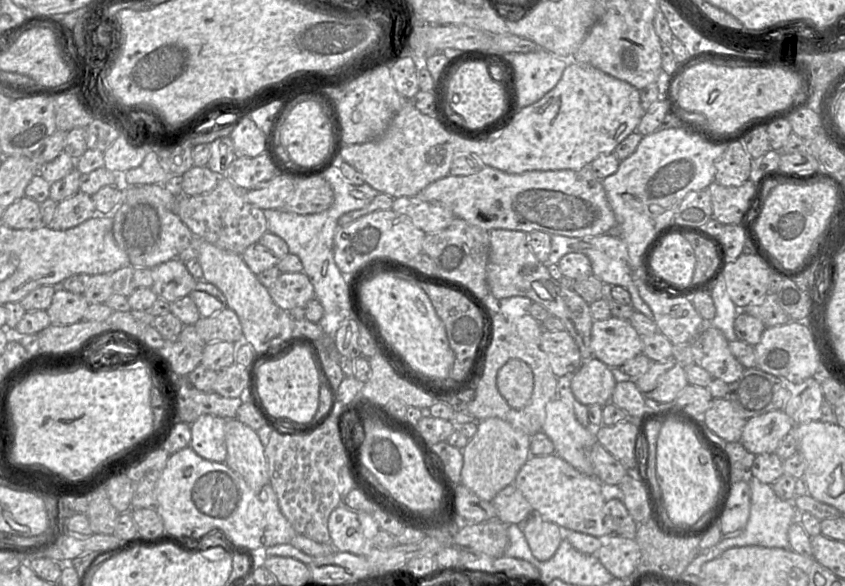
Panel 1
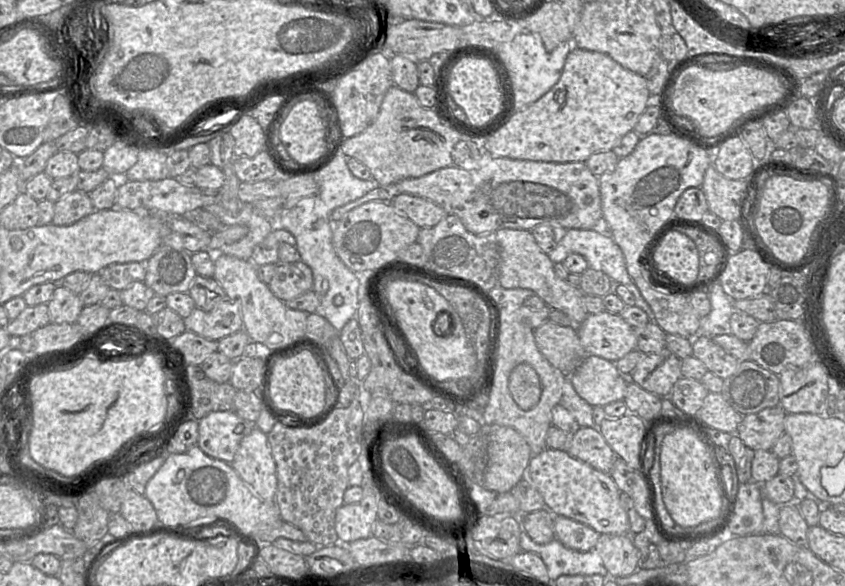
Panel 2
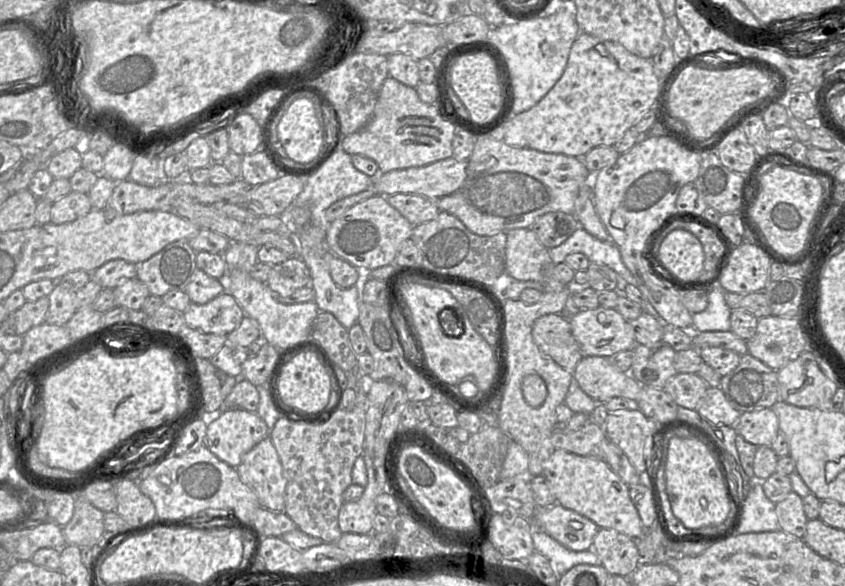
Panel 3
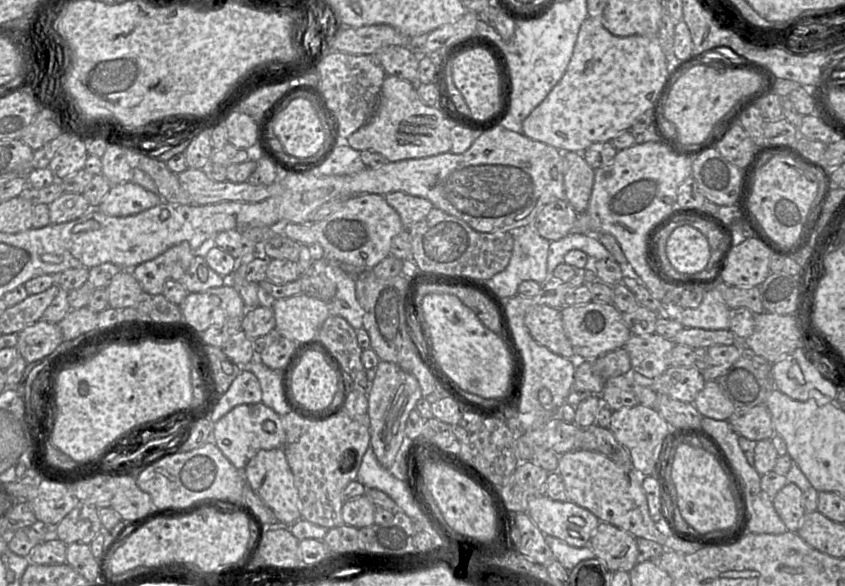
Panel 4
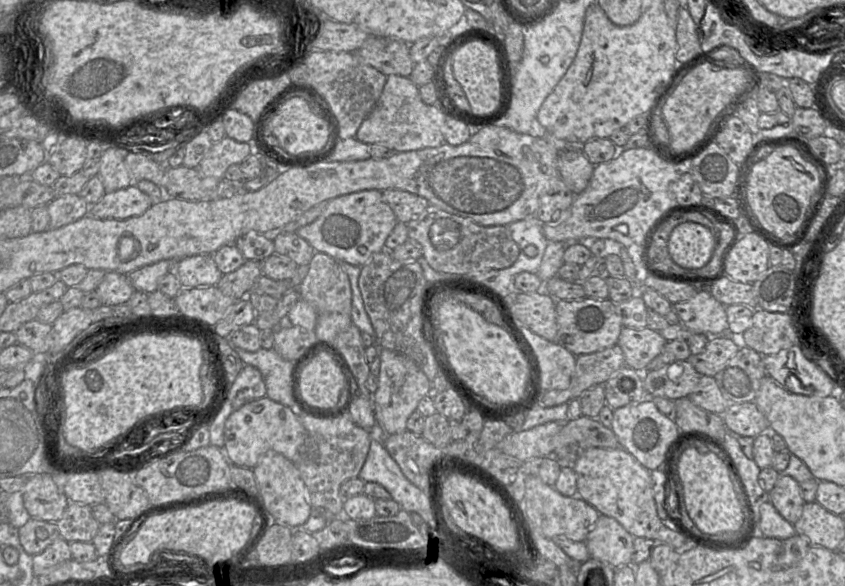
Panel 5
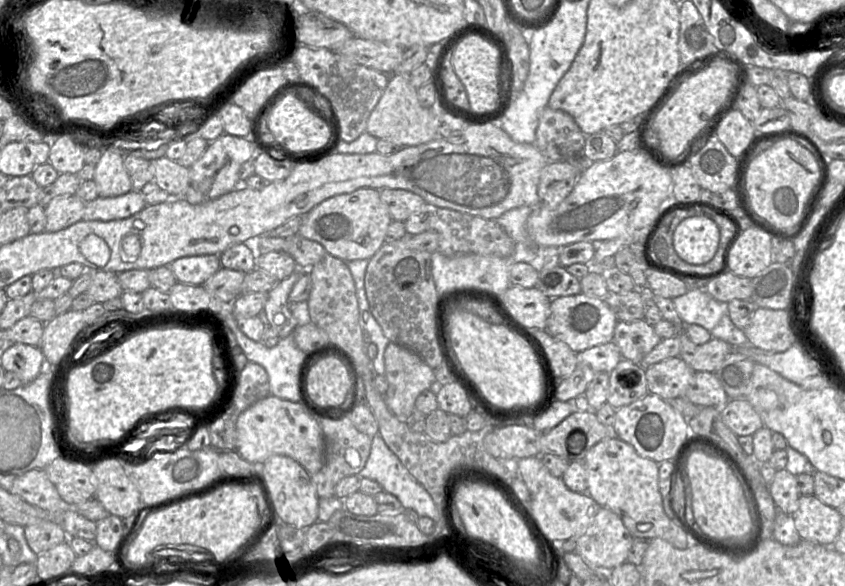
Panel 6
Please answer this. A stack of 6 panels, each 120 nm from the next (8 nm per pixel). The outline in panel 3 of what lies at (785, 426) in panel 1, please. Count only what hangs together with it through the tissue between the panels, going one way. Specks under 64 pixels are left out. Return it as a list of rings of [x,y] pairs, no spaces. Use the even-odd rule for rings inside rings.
[[[772,408],[741,412],[734,427],[747,442],[757,446],[770,446],[780,432],[778,417]]]

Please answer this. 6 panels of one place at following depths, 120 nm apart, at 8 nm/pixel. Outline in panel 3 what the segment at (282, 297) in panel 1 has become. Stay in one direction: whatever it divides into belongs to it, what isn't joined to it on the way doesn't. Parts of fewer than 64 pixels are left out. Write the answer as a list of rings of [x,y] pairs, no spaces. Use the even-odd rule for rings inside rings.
[[[299,256],[271,266],[266,285],[280,296],[290,296],[297,289],[311,284],[309,268]]]

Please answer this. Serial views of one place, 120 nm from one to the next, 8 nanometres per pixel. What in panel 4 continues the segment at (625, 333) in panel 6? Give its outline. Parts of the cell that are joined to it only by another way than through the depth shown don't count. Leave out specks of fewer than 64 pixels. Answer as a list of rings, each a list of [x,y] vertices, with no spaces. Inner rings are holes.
[[[657,333],[650,335],[630,335],[625,350],[630,357],[633,380],[654,380],[668,368],[668,353],[674,342]]]

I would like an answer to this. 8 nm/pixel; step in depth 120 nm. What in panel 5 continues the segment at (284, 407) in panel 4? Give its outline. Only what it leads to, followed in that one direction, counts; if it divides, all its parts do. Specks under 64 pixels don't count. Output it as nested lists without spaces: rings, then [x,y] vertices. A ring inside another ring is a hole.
[[[260,348],[256,352],[235,349],[244,365],[251,365],[262,374],[266,386],[266,396],[289,407],[297,414],[299,406],[293,390],[296,359],[294,361],[285,360],[274,349]]]

